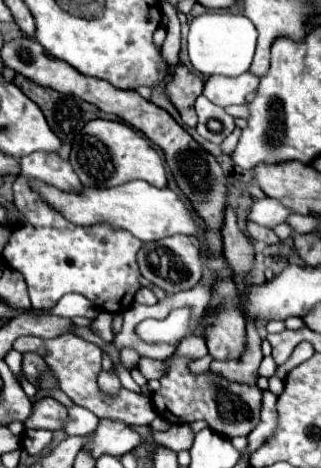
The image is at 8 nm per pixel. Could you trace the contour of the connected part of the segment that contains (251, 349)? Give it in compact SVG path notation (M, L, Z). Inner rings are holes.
M246 325L246 349L242 351L242 355L230 361L212 361L212 369L230 381L250 383L250 385L256 383L258 365L262 361L260 341L262 339L256 331L256 325Z

